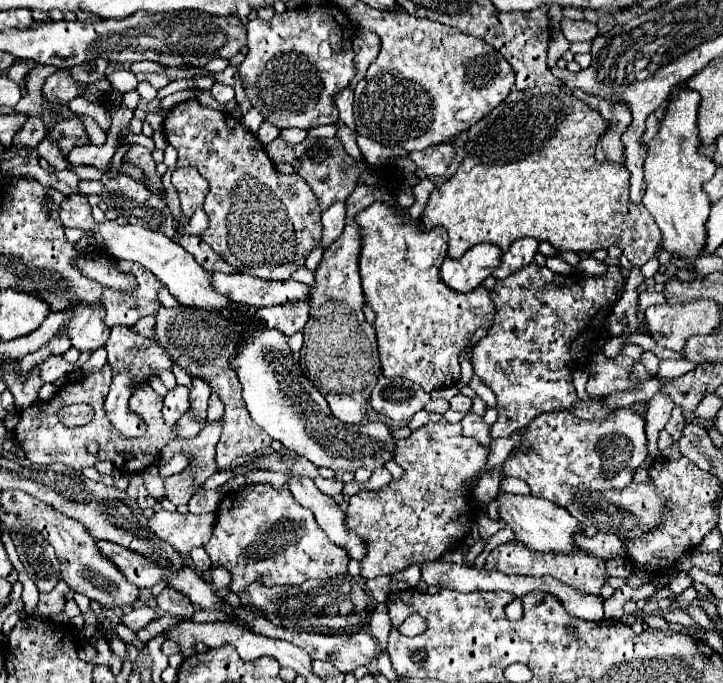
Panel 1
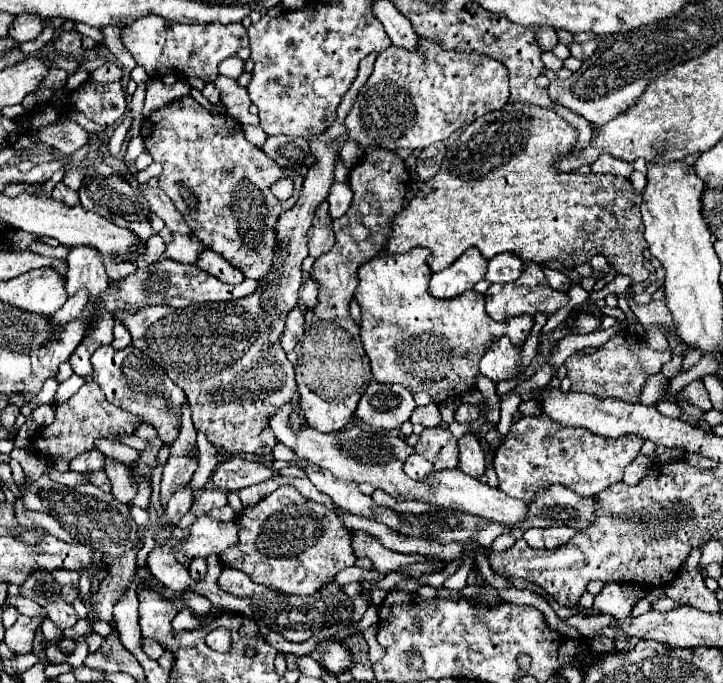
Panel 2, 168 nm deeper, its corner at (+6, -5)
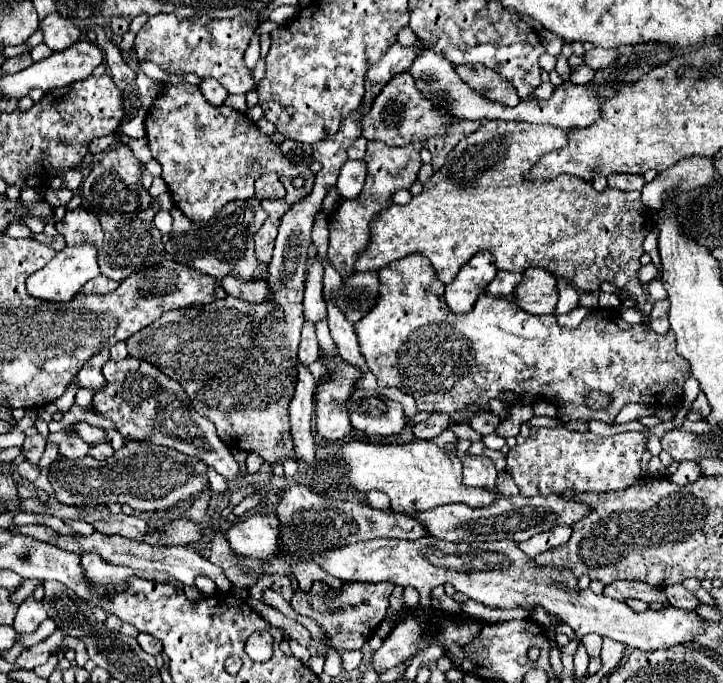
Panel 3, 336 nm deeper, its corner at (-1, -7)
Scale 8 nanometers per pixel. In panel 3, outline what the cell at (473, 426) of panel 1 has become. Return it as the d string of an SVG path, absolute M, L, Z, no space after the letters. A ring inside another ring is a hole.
M466 454L464 460L464 484L466 486L484 486L484 488L496 488L496 468L490 458L486 456L472 456Z

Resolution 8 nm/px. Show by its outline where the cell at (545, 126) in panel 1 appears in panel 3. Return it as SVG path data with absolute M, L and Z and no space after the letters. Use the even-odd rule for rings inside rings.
M488 120L486 124L482 124L476 132L472 132L470 136L466 136L464 140L460 140L456 144L456 148L450 152L450 156L446 158L444 166L424 184L424 190L412 198L412 202L408 206L398 206L394 204L392 208L380 212L376 216L376 220L372 220L370 224L370 246L364 254L360 254L360 258L356 260L356 272L366 272L366 270L380 270L384 268L386 264L390 262L396 262L408 254L414 254L414 252L420 252L424 254L430 262L432 262L432 268L436 270L438 274L438 280L444 282L444 284L450 284L452 278L458 274L458 270L480 250L488 250L492 252L494 256L494 262L500 270L508 270L508 272L524 272L526 268L530 266L538 266L538 268L544 268L548 272L552 272L554 276L558 278L566 278L570 280L578 290L582 292L598 292L600 290L600 282L608 280L610 284L614 284L618 290L626 292L634 304L642 306L648 302L648 292L644 290L644 284L640 282L638 278L638 270L640 270L640 256L644 254L644 248L642 248L642 242L644 238L650 234L652 230L652 212L644 206L642 198L640 198L640 192L622 192L622 190L614 190L614 188L604 188L602 192L594 190L590 182L582 180L582 178L576 178L576 176L558 176L554 180L526 180L526 174L532 170L532 166L540 160L540 156L552 152L552 150L558 150L558 148L564 148L568 144L568 132L562 130L562 128L556 128L556 126L540 126L540 124L528 124L528 122L504 122L504 120Z

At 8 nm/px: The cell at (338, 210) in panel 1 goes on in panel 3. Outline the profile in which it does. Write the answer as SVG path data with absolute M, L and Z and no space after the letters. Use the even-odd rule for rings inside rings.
M348 160L338 176L338 192L344 200L352 200L354 196L358 196L362 192L362 184L364 184L364 176L366 176L366 164L358 162L358 160Z

